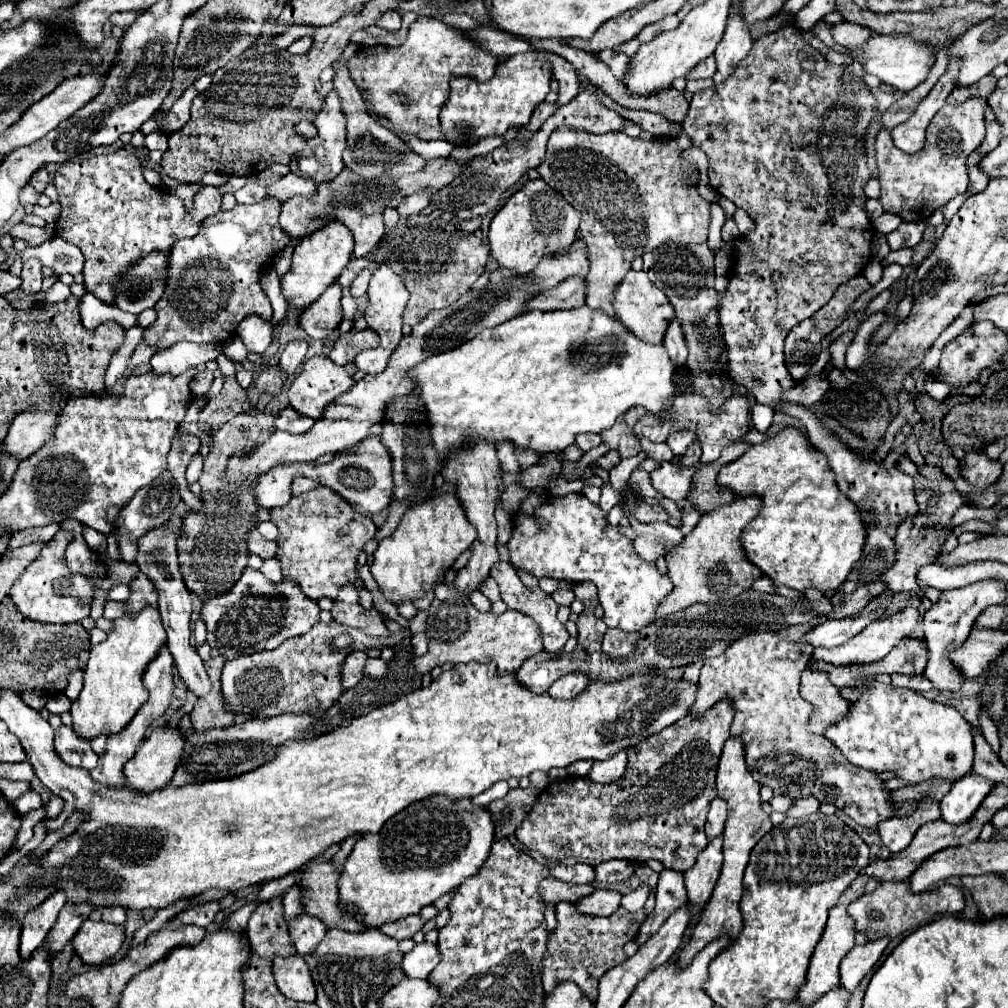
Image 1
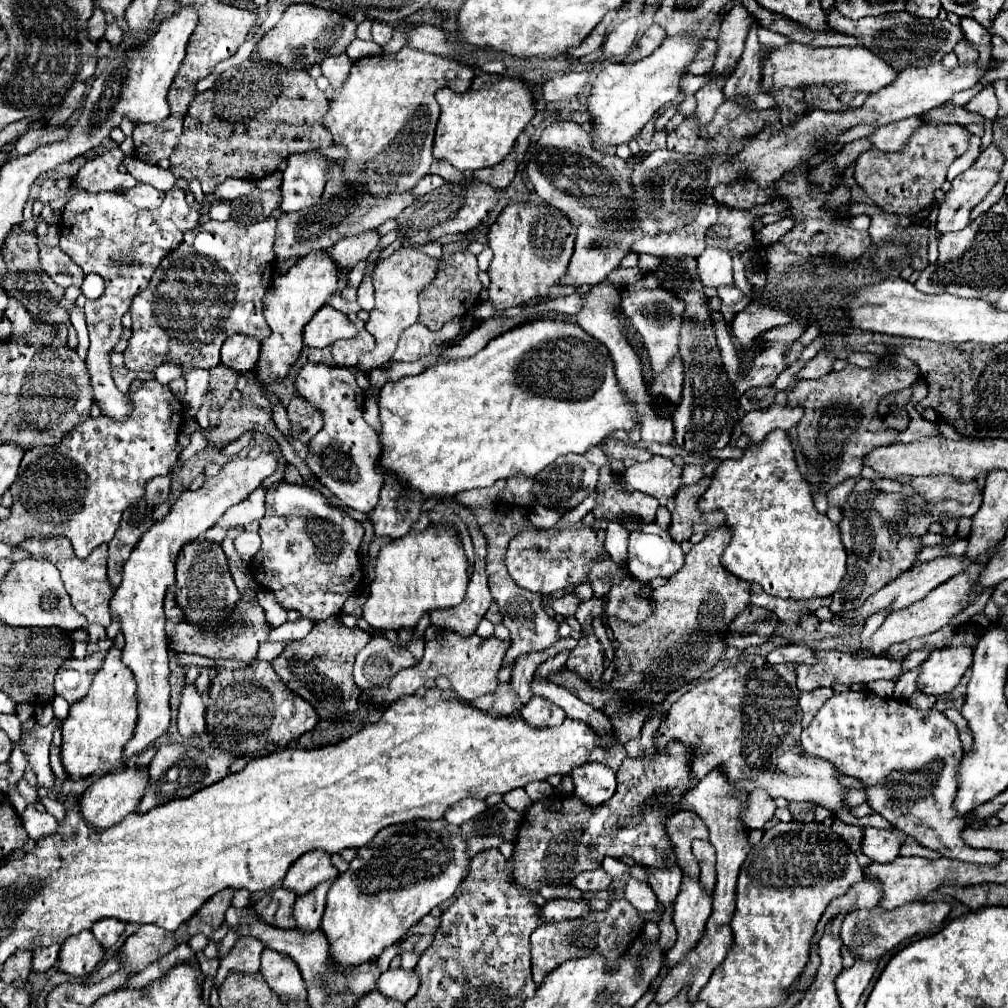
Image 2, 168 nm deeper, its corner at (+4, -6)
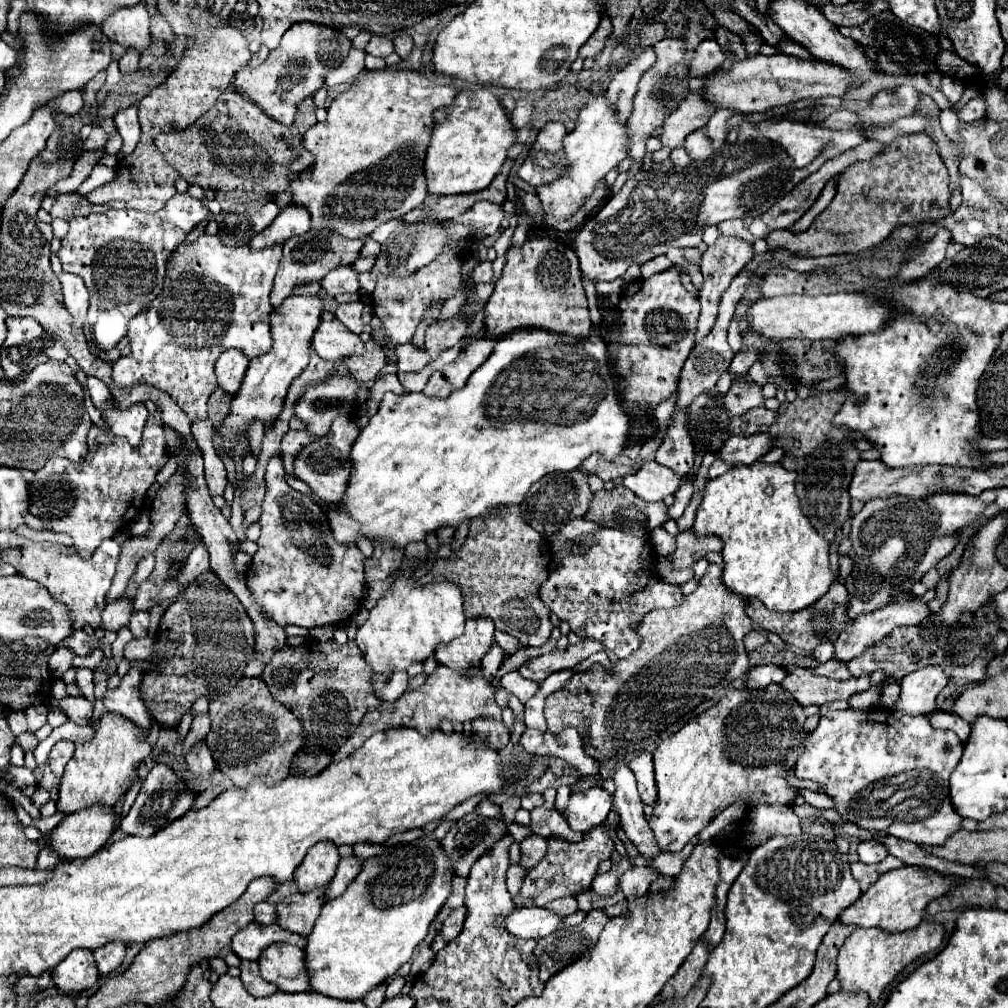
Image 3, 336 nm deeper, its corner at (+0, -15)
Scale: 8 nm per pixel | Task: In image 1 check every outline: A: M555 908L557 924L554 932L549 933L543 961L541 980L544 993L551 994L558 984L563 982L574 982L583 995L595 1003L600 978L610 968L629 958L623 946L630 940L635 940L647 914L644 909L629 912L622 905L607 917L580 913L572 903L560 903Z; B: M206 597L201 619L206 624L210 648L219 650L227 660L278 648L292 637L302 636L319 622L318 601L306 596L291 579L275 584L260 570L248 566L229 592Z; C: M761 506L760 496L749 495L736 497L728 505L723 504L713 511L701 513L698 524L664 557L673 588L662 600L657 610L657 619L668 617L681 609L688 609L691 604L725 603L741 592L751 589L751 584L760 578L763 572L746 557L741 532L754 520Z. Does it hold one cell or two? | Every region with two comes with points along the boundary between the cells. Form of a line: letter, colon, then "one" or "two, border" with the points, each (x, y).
A: one
B: one
C: one

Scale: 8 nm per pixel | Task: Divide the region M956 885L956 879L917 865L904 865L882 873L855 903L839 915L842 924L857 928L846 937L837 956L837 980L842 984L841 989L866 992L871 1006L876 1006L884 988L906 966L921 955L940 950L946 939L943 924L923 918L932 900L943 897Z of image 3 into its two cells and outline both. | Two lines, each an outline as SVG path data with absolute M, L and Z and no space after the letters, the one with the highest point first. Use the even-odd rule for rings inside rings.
M904 865L882 873L878 880L862 892L860 898L841 911L839 921L856 928L878 927L889 933L913 929L923 921L932 900L943 897L957 885L956 879L917 865Z
M929 920L921 921L913 929L897 933L889 933L878 927L857 928L840 946L837 956L837 980L842 984L843 991L866 992L871 999L871 1006L876 1006L884 988L892 983L896 975L921 955L940 950L945 939L943 924Z

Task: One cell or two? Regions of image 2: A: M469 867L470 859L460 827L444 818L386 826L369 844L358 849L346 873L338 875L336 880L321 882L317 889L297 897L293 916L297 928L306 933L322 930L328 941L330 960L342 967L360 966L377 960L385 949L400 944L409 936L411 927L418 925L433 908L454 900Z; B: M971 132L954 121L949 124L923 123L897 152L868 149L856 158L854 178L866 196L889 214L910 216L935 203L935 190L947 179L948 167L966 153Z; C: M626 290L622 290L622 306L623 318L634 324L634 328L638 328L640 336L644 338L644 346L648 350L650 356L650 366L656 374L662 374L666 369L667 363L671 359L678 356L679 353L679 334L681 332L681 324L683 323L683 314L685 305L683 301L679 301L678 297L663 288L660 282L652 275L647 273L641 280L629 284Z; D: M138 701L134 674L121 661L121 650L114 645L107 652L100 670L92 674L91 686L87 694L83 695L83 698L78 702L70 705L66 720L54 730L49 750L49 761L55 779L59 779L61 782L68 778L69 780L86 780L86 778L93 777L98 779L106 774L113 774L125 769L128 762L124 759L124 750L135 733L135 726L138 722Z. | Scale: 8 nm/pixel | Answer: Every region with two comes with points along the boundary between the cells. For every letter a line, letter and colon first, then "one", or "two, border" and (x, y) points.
A: two, border (333, 881), (326, 892), (319, 928)
B: one
C: one
D: two, border (60, 726), (59, 757), (67, 778)

